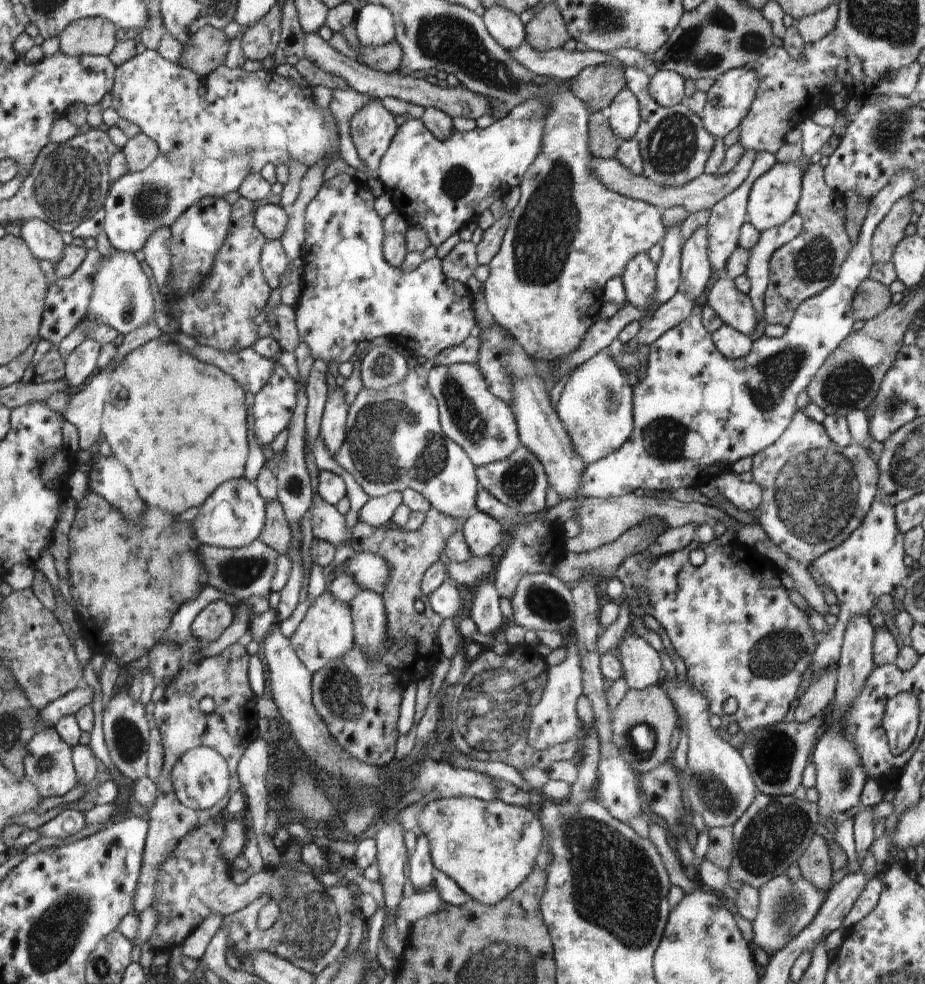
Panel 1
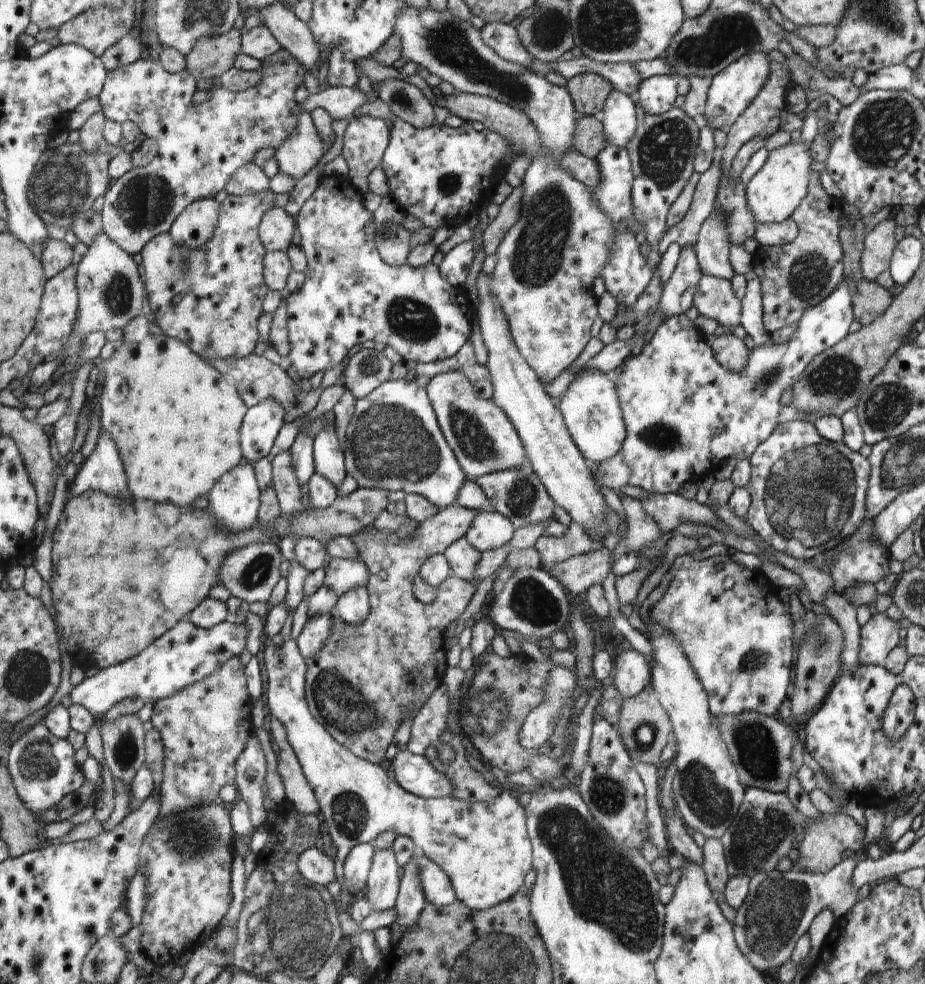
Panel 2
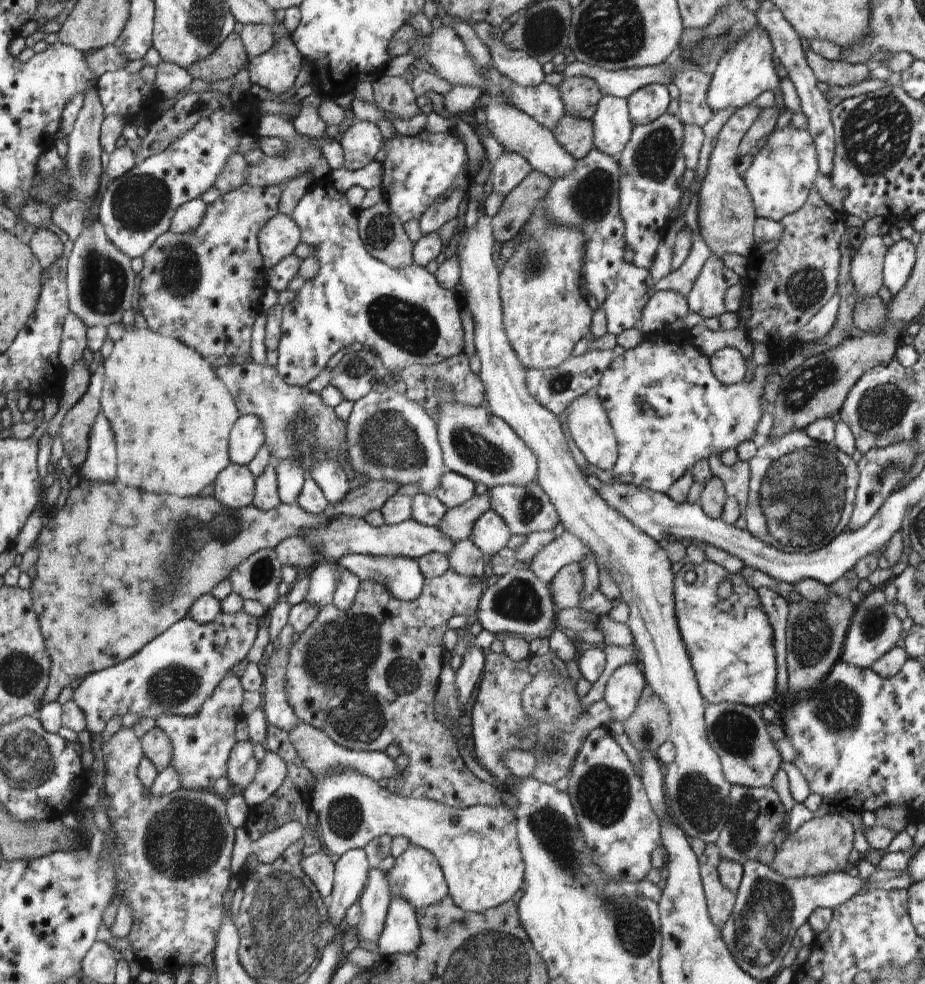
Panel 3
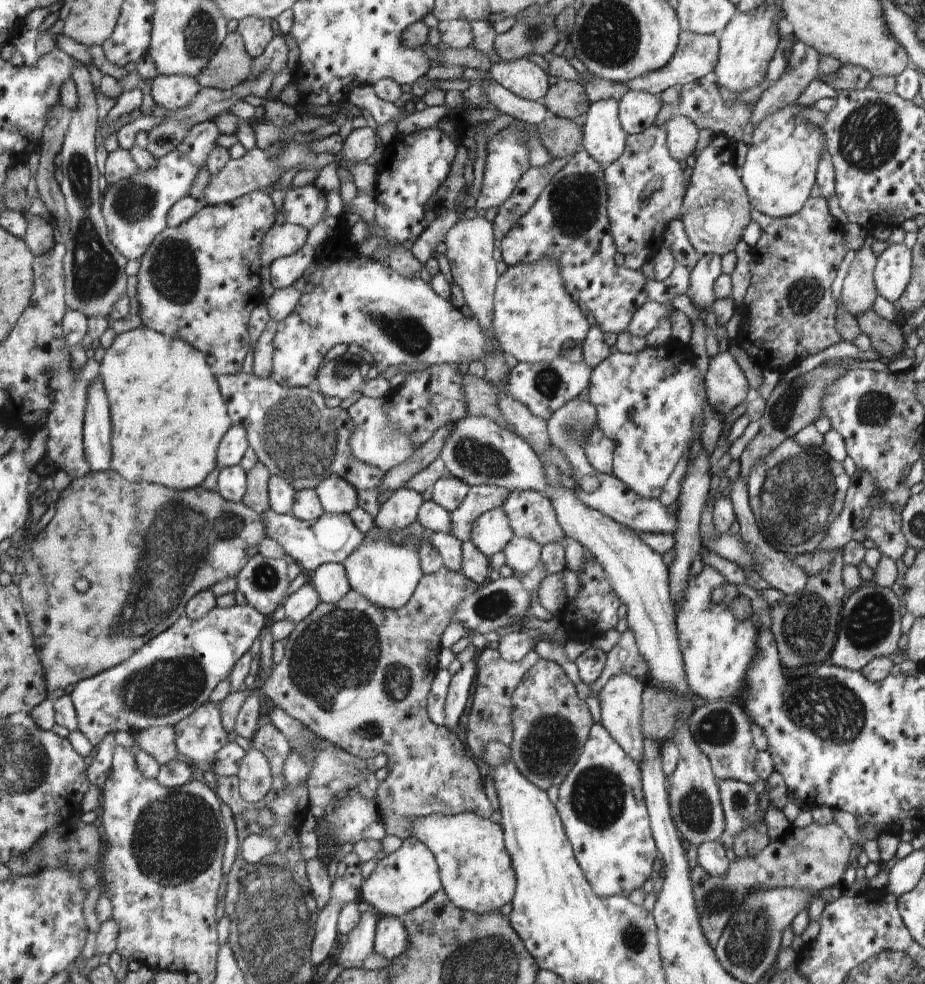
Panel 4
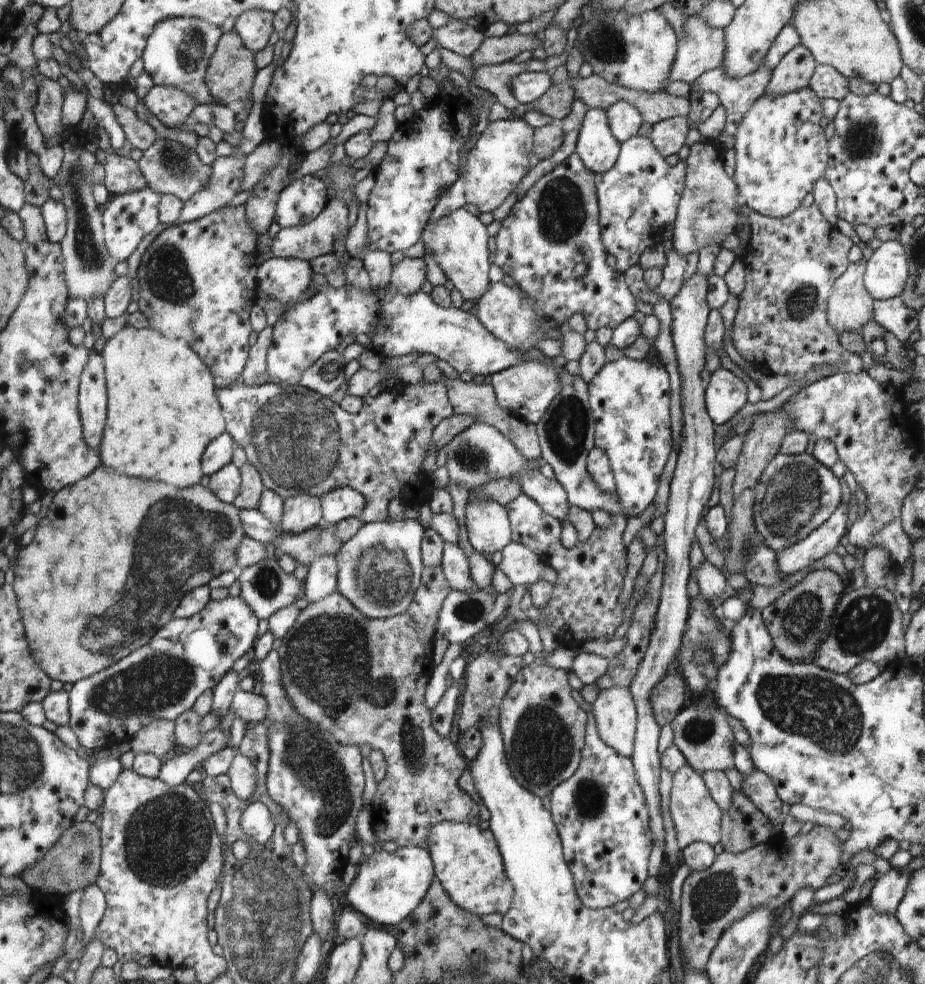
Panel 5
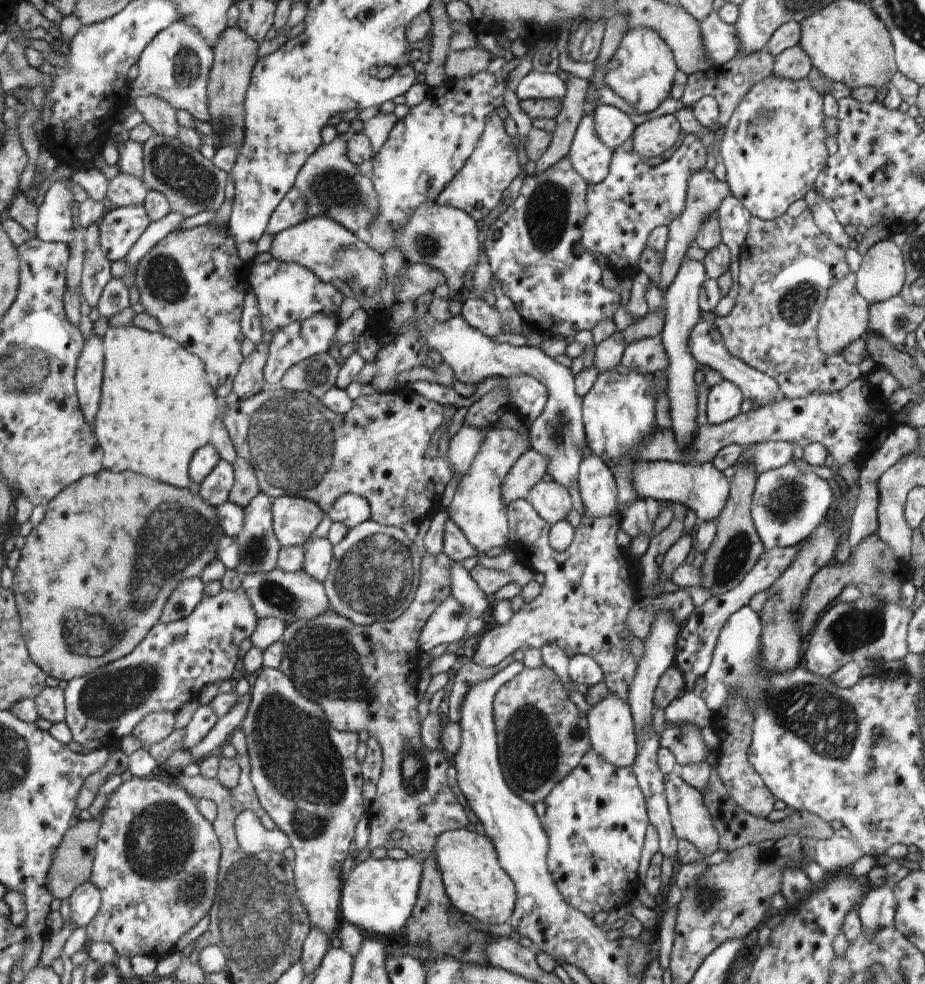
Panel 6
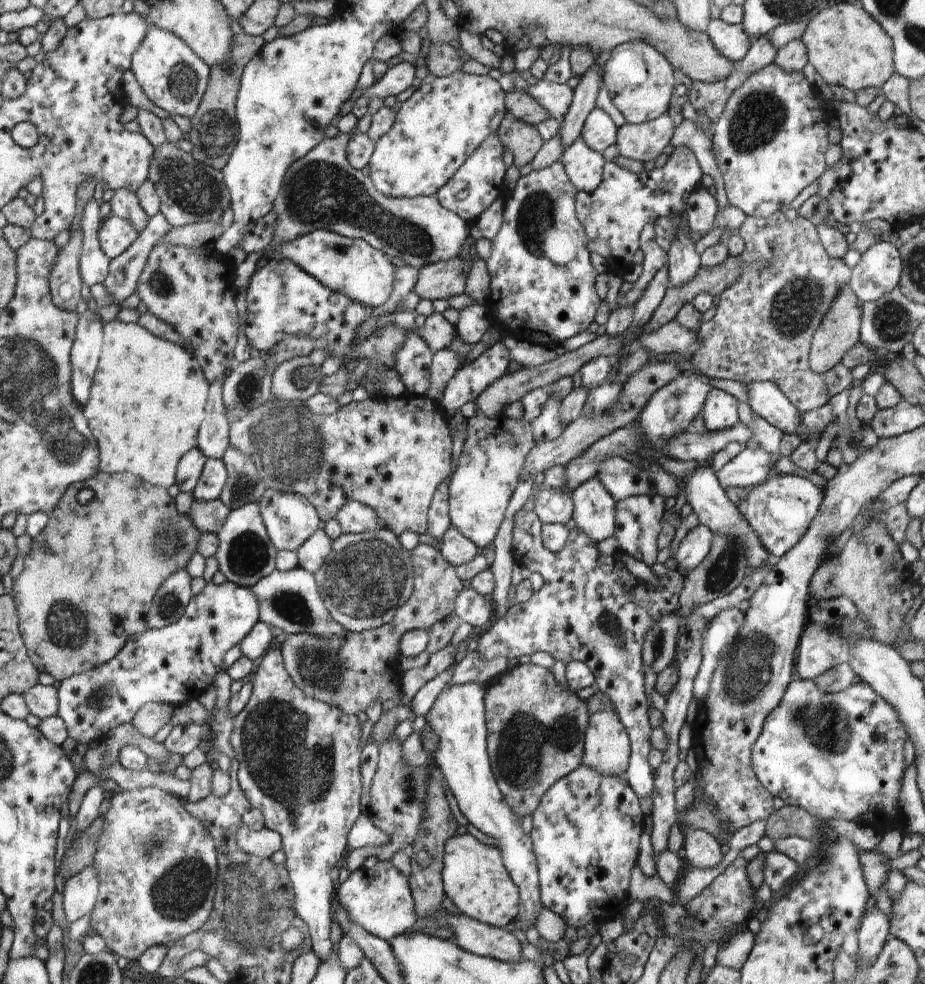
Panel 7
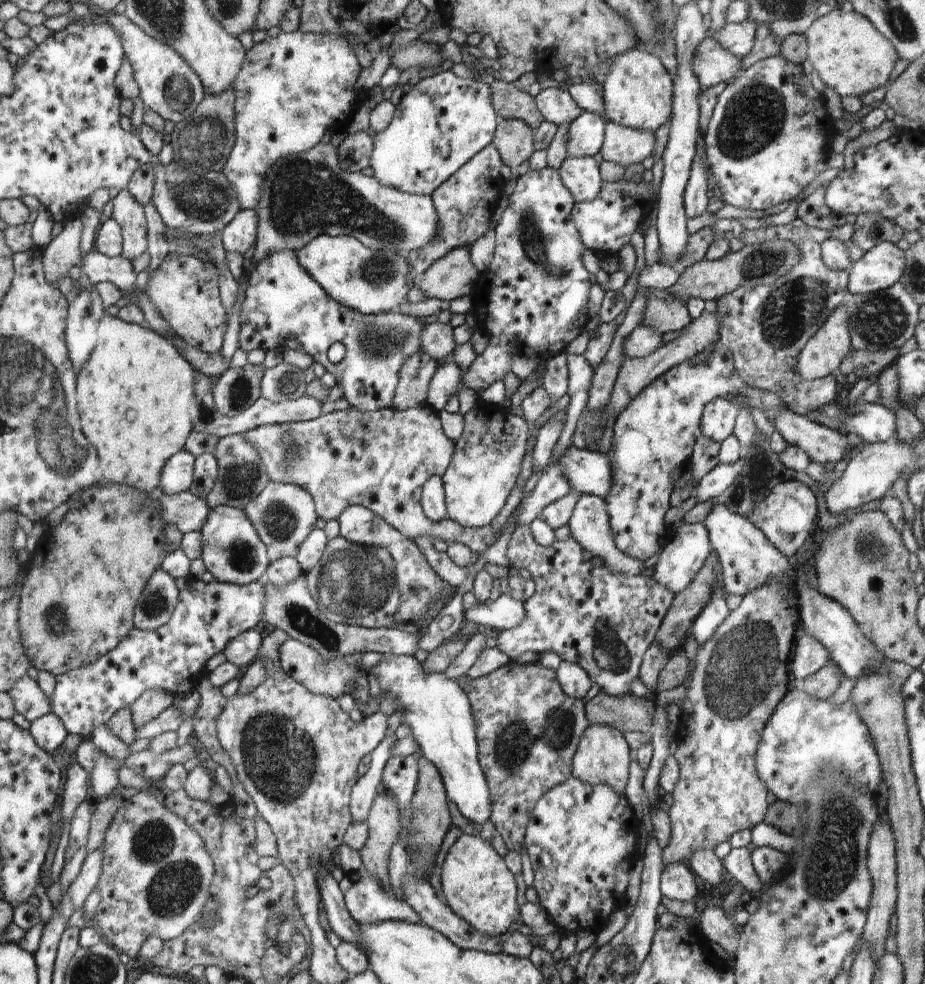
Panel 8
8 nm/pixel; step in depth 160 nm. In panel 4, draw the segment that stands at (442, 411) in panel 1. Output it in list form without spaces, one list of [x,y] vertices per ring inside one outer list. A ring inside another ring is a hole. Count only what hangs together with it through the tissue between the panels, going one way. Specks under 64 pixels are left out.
[[[476,415],[454,424],[439,454],[452,476],[468,486],[494,485],[511,491],[536,491],[548,496],[549,482],[545,466],[523,437],[501,427],[494,420]]]

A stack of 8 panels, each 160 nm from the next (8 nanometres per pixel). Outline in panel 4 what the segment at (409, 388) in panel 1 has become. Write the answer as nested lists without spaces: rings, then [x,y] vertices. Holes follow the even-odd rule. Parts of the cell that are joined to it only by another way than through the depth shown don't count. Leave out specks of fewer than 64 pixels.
[[[362,395],[357,401],[353,401],[347,411],[355,422],[349,441],[354,457],[363,463],[374,465],[376,468],[381,468],[386,472],[386,470],[403,463],[410,455],[416,452],[416,449],[406,433],[394,430],[394,426],[388,420],[384,403],[382,398],[375,399]]]

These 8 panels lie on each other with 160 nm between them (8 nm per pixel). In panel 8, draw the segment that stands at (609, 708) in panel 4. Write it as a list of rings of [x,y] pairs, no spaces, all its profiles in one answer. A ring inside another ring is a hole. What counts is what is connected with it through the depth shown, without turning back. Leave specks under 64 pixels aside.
[[[608,725],[588,726],[578,746],[578,754],[574,756],[572,777],[594,785],[607,784],[620,795],[625,794],[630,761],[630,745],[619,729]]]

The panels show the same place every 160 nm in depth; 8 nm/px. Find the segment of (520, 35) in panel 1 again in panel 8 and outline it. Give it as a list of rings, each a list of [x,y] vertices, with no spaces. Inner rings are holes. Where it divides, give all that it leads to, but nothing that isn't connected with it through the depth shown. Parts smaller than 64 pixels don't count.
[[[565,87],[537,90],[534,97],[543,118],[558,127],[571,123],[583,111]]]

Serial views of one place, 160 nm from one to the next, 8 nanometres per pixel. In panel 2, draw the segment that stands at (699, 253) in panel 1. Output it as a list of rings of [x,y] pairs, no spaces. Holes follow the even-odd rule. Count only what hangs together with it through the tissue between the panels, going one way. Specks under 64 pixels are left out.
[[[693,247],[681,249],[676,268],[663,284],[663,291],[657,304],[657,310],[664,319],[684,315],[686,310],[693,306],[699,280],[703,275]]]

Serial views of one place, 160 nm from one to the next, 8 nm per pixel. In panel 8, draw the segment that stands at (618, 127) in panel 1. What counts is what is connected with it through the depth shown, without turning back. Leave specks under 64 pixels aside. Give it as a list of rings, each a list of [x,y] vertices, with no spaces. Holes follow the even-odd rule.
[[[567,156],[560,165],[559,175],[576,203],[592,202],[603,188],[598,164],[593,157]]]

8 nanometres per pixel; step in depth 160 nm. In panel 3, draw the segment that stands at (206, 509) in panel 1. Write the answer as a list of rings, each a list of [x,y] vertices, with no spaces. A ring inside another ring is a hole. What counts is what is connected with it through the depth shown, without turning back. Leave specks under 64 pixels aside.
[[[230,463],[214,482],[214,497],[224,507],[239,509],[254,504],[255,476],[247,466]]]

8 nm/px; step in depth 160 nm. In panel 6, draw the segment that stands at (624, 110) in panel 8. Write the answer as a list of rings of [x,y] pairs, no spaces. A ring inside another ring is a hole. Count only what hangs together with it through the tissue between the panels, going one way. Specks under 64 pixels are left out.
[[[640,27],[625,32],[619,55],[608,61],[605,84],[626,99],[637,114],[650,114],[668,98],[678,69],[674,53],[663,37],[653,29]]]

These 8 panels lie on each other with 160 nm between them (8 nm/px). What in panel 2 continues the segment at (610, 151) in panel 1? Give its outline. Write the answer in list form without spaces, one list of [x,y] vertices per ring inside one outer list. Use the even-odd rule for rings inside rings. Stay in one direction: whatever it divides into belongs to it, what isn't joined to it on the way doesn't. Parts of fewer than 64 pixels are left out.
[[[583,115],[575,126],[574,149],[589,159],[595,159],[608,146],[600,117]]]

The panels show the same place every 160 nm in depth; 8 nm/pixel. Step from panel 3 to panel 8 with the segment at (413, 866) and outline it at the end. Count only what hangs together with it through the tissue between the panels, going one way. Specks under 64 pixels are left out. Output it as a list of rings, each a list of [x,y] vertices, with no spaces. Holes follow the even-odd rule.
[[[366,867],[356,872],[347,872],[339,882],[342,891],[345,907],[358,923],[375,923],[385,920],[403,920],[409,923],[420,924],[420,915],[408,906],[406,901],[398,901],[392,890],[386,891],[380,884],[376,876],[372,876]]]

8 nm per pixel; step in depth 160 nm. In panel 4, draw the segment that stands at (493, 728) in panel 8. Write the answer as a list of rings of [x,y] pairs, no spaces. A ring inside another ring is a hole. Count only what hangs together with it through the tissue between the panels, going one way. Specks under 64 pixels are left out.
[[[538,659],[511,696],[511,760],[532,784],[545,791],[567,778],[594,726],[586,702],[576,694],[577,688],[572,686],[568,677],[556,661]]]

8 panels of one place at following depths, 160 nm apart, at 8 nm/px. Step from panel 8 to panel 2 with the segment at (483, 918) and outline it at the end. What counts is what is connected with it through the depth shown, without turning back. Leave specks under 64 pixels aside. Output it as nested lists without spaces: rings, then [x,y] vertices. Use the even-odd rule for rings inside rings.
[[[267,641],[260,658],[268,674],[266,711],[277,718],[284,727],[289,745],[299,760],[304,776],[319,804],[319,811],[322,812],[322,829],[330,835],[331,843],[336,846],[335,880],[341,884],[341,898],[338,902],[342,915],[347,915],[347,908],[354,900],[345,888],[343,862],[356,846],[370,843],[380,832],[388,830],[411,838],[418,851],[444,870],[450,878],[457,899],[471,909],[484,910],[495,907],[520,890],[526,874],[534,867],[534,853],[527,833],[527,811],[520,806],[517,798],[504,790],[500,796],[490,800],[469,803],[452,796],[425,799],[406,792],[386,768],[357,757],[355,753],[344,748],[344,745],[340,745],[335,737],[331,737],[327,729],[312,716],[306,699],[306,660],[298,652],[296,644],[278,646],[274,641]]]

